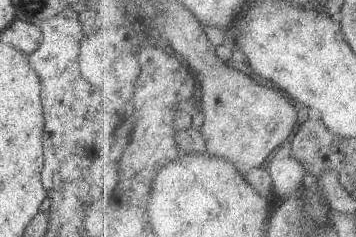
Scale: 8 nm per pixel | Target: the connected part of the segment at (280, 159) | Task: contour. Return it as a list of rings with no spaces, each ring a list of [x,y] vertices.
[[[290,141],[278,149],[268,168],[276,192],[282,197],[297,197],[303,191],[307,171],[305,165],[293,156],[293,144]]]

